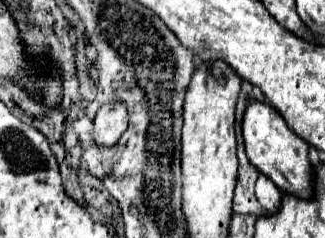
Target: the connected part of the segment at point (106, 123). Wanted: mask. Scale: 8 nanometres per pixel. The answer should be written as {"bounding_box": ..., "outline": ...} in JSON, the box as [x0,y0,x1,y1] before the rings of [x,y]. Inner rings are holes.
{"bounding_box":[92,102,128,150],"outline":[[[116,102],[116,104],[104,104],[96,118],[94,118],[94,130],[92,130],[92,136],[94,136],[94,142],[100,150],[104,148],[110,148],[114,146],[120,136],[124,134],[128,126],[128,114],[126,114],[126,106]]]}

